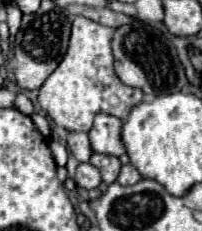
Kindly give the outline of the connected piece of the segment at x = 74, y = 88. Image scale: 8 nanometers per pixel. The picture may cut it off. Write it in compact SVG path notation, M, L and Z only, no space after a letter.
M75 18L71 40L65 58L55 68L55 72L43 82L39 88L37 102L43 112L61 128L75 130L75 132L89 132L93 126L93 118L99 112L117 116L121 120L127 118L133 106L143 100L143 92L139 88L125 86L113 70L113 52L111 52L111 38L115 30L89 18Z

